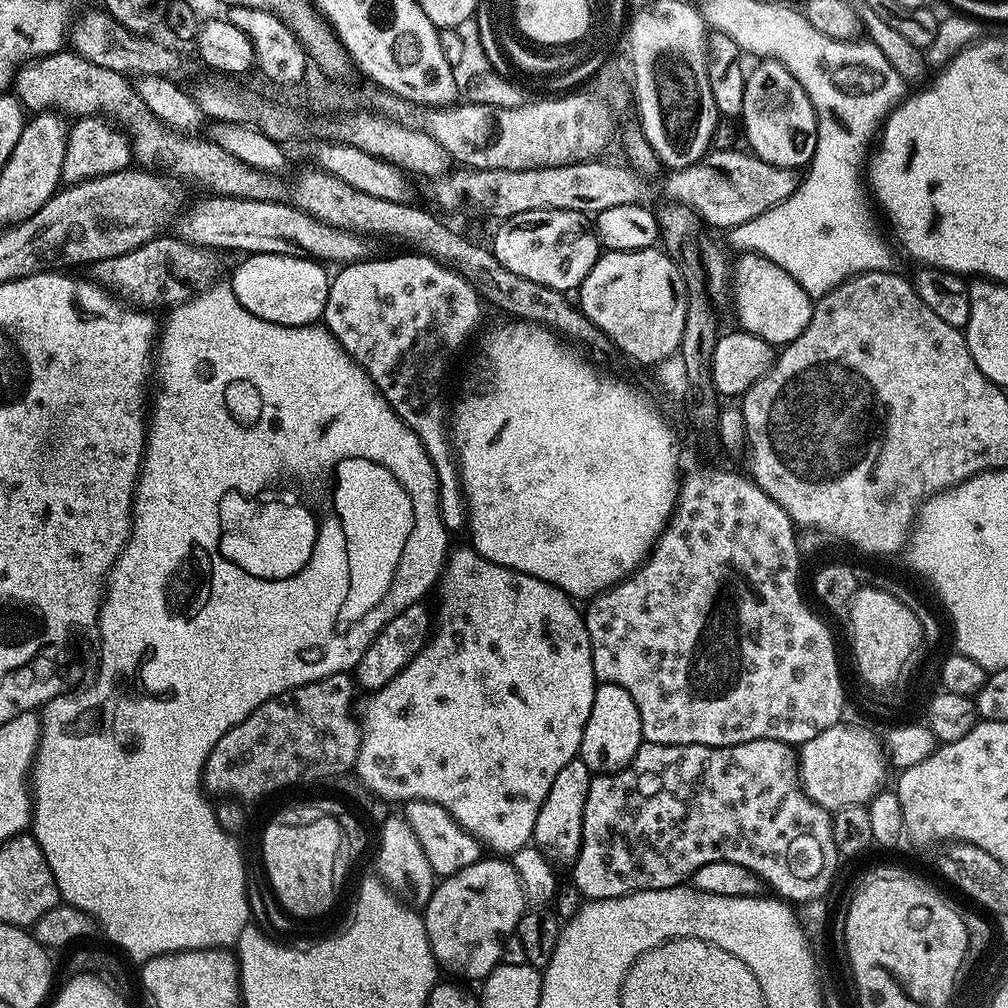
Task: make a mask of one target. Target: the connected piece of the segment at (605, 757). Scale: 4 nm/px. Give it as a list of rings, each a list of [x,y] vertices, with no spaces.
[[[597,683],[594,706],[590,706],[590,718],[586,718],[586,730],[582,734],[579,760],[586,762],[594,774],[621,772],[632,763],[643,743],[642,722],[638,718],[638,706],[634,706],[634,698],[630,698],[622,686]]]

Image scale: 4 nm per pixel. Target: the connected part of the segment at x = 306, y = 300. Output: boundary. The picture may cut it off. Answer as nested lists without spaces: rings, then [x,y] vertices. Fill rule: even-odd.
[[[254,252],[241,260],[244,261],[232,276],[230,291],[256,316],[286,325],[315,324],[323,317],[330,283],[330,272],[323,263],[277,252]]]

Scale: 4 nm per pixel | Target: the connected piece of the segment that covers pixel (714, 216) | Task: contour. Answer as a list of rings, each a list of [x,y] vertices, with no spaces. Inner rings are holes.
[[[735,147],[720,151],[709,151],[696,164],[688,168],[680,168],[671,173],[668,184],[677,192],[683,203],[690,204],[700,215],[705,225],[721,230],[738,226],[742,222],[750,222],[750,218],[758,218],[766,210],[778,206],[794,190],[798,190],[802,179],[799,168],[783,168],[762,162],[751,151],[738,152]]]

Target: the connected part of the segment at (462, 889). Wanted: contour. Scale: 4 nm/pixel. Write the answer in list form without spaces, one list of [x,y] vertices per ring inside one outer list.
[[[482,858],[437,883],[430,902],[422,909],[422,919],[437,965],[461,976],[456,977],[461,981],[480,982],[501,963],[504,939],[515,933],[525,911],[522,882],[511,859]]]

